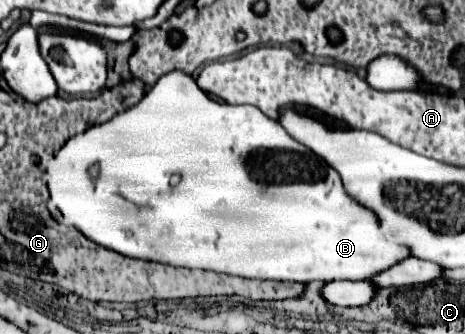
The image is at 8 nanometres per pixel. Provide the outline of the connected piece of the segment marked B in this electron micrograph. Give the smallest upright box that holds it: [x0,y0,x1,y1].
[46,71,412,283]

